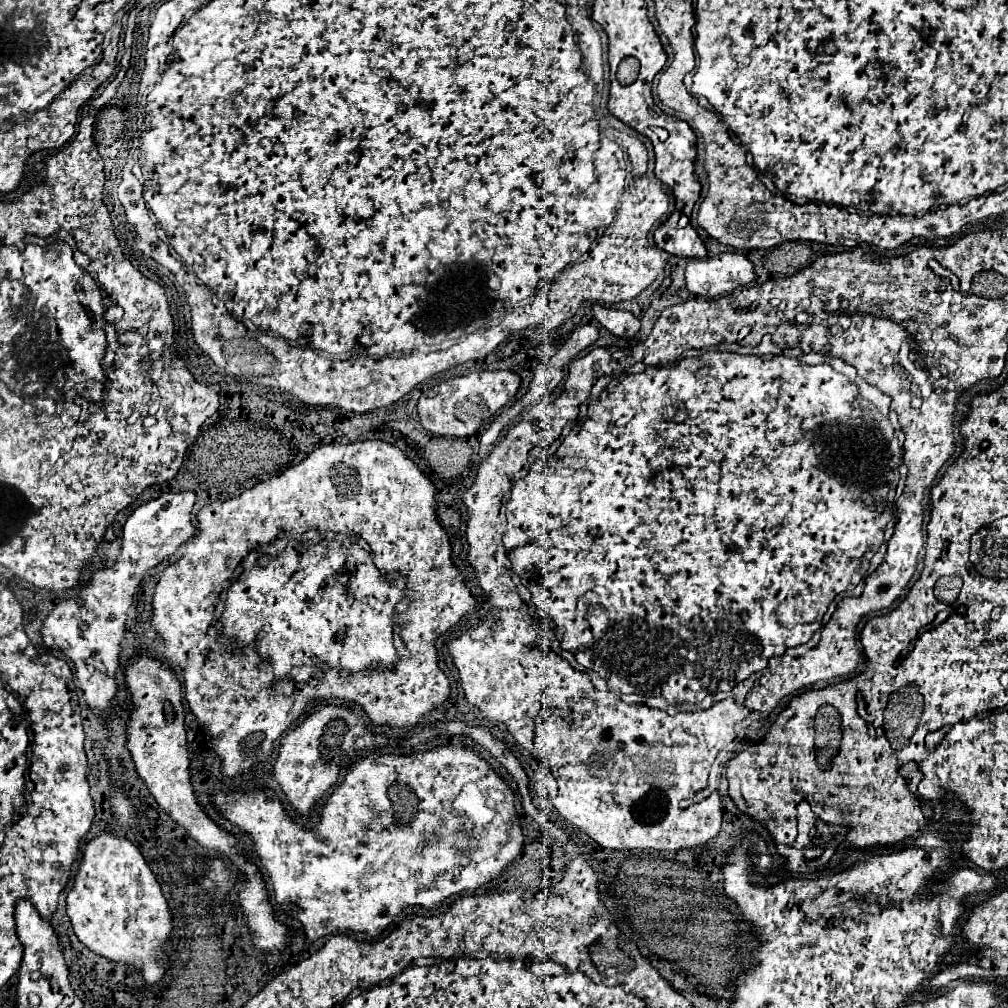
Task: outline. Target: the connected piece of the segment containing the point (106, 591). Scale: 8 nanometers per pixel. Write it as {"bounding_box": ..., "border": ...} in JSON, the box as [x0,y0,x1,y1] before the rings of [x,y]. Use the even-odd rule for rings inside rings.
{"bounding_box":[41,493,195,713],"border":[[[163,493],[159,499],[139,505],[123,527],[121,553],[115,563],[105,569],[95,569],[89,583],[67,601],[53,607],[41,627],[42,642],[47,649],[59,649],[75,665],[75,675],[91,709],[103,713],[109,709],[115,687],[115,671],[119,667],[121,641],[125,637],[125,619],[133,601],[133,593],[145,571],[175,553],[187,539],[195,535],[191,525],[191,509],[195,493]]]}

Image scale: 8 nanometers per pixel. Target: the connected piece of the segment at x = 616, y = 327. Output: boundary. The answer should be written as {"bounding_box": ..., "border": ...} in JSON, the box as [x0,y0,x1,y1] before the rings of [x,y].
{"bounding_box":[593,305,639,337],"border":[[[593,305],[593,317],[617,337],[633,337],[639,331],[639,319],[629,311],[607,309],[603,305]]]}

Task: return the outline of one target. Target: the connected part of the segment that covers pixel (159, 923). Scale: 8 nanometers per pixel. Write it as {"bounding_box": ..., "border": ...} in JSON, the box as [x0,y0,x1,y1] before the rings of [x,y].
{"bounding_box":[67,833,173,983],"border":[[[105,833],[87,843],[73,889],[67,893],[67,917],[79,941],[91,951],[139,967],[147,983],[163,977],[163,941],[173,927],[171,913],[143,855],[125,837]]]}

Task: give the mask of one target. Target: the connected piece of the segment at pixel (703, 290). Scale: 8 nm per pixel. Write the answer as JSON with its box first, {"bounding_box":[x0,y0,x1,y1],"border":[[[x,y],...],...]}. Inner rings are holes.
{"bounding_box":[685,253,755,297],"border":[[[741,253],[691,259],[685,267],[687,291],[701,297],[719,297],[755,279],[751,261]]]}

